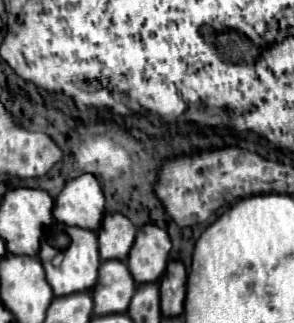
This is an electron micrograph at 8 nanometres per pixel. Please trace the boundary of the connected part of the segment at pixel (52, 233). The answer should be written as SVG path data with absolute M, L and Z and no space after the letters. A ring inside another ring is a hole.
M54 222L40 240L38 258L44 264L46 280L54 288L54 296L68 296L70 292L88 292L90 288L94 288L98 280L98 268L100 268L98 240L96 234L90 230ZM54 260L60 260L60 264L52 264Z

